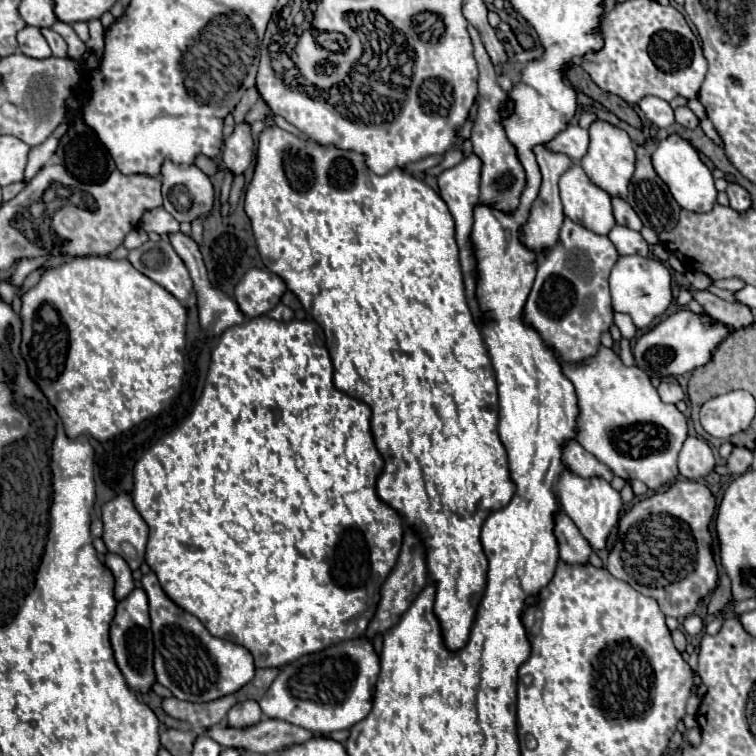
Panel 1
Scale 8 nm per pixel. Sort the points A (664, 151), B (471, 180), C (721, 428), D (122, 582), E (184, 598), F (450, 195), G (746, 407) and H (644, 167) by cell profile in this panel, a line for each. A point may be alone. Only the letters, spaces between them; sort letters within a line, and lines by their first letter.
A
B F
C G
D
E
H

